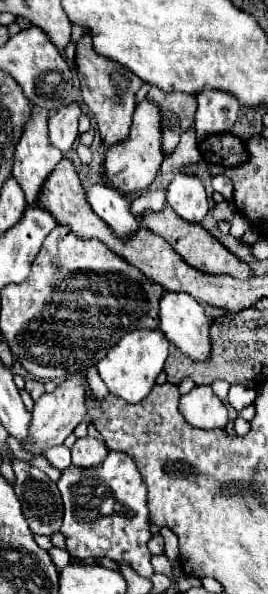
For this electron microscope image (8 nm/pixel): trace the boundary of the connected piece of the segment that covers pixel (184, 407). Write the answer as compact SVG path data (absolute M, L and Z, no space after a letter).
M199 385L191 393L183 395L179 401L179 411L189 425L205 431L225 429L229 423L227 407L209 385Z

